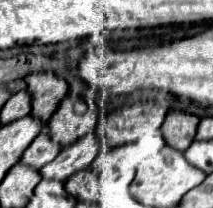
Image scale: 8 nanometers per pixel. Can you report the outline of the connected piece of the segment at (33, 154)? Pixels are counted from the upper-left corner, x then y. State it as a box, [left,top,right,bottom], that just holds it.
[22,128,60,168]

